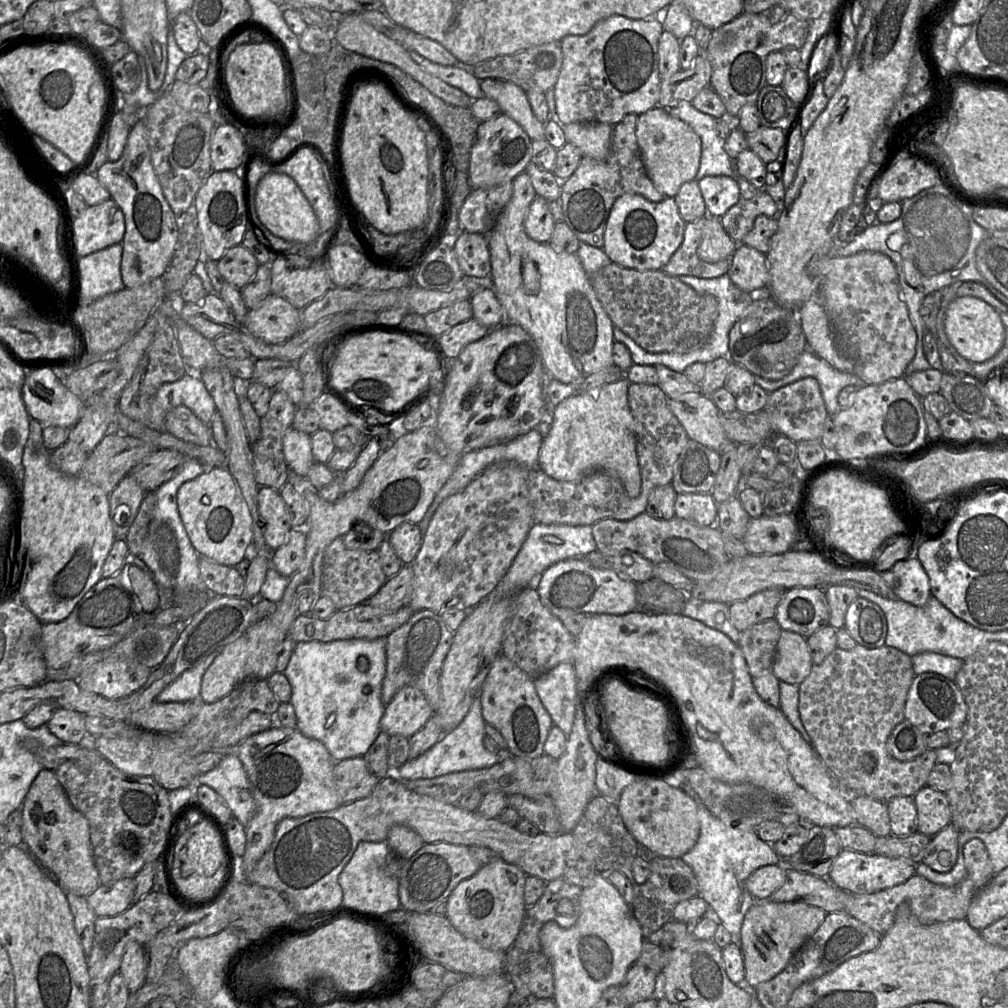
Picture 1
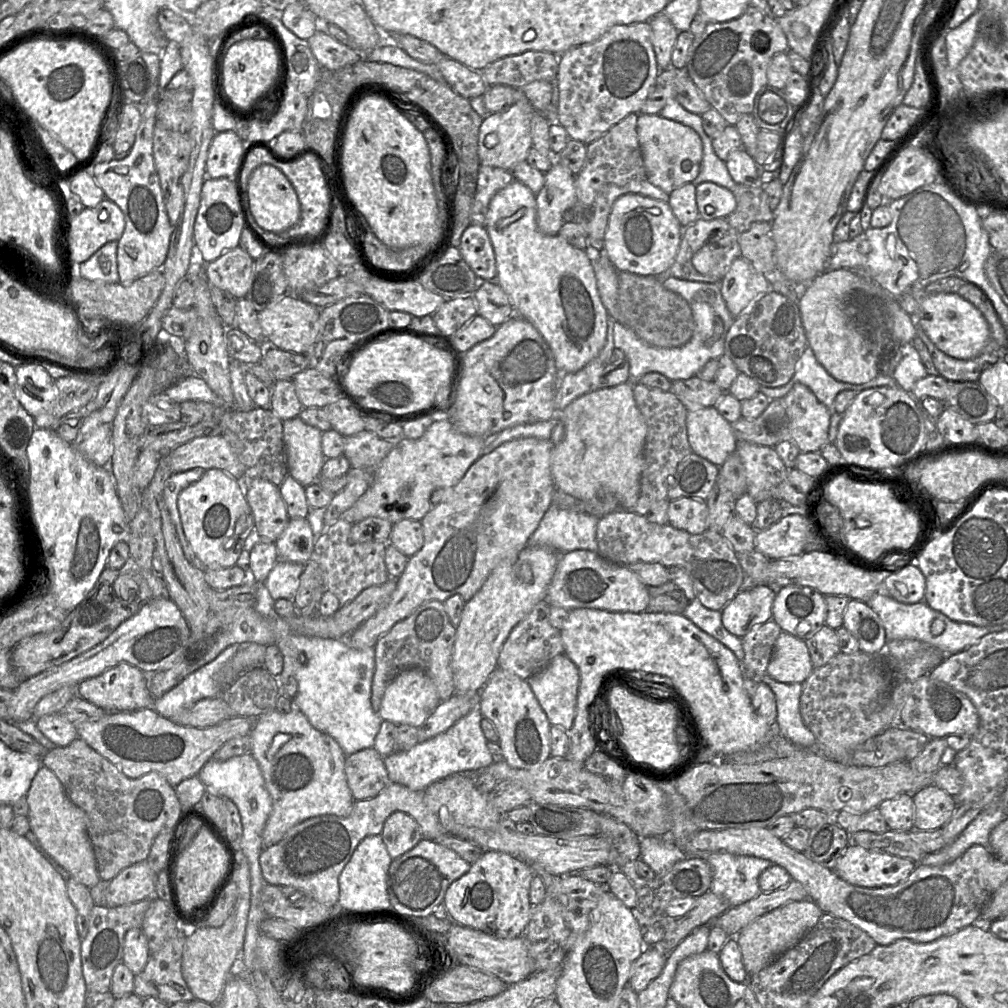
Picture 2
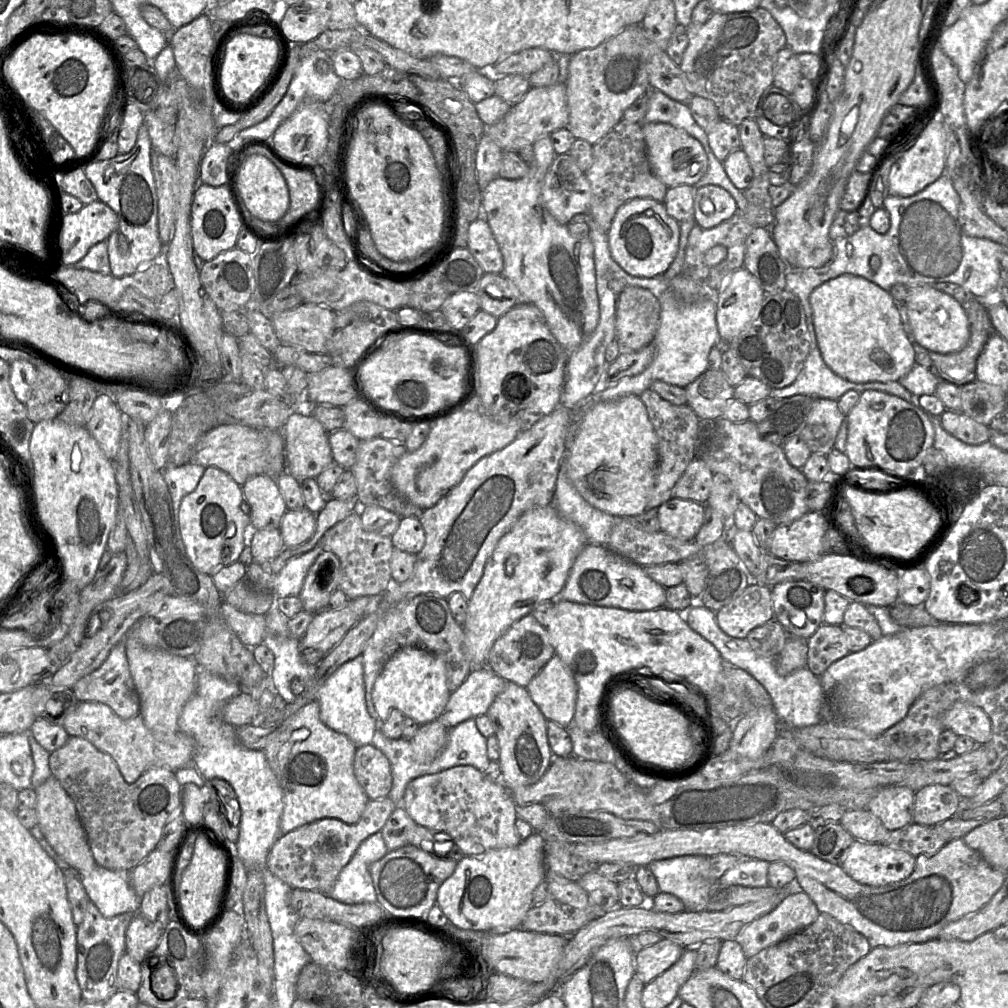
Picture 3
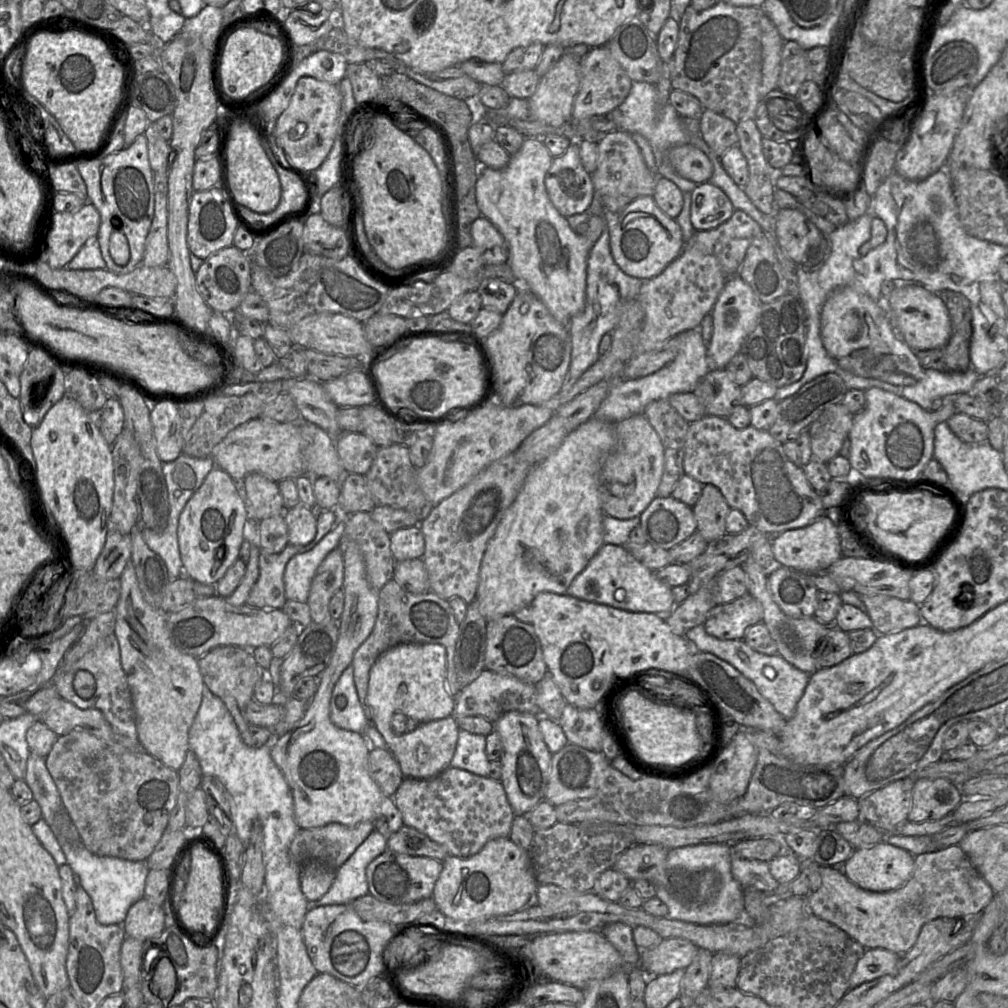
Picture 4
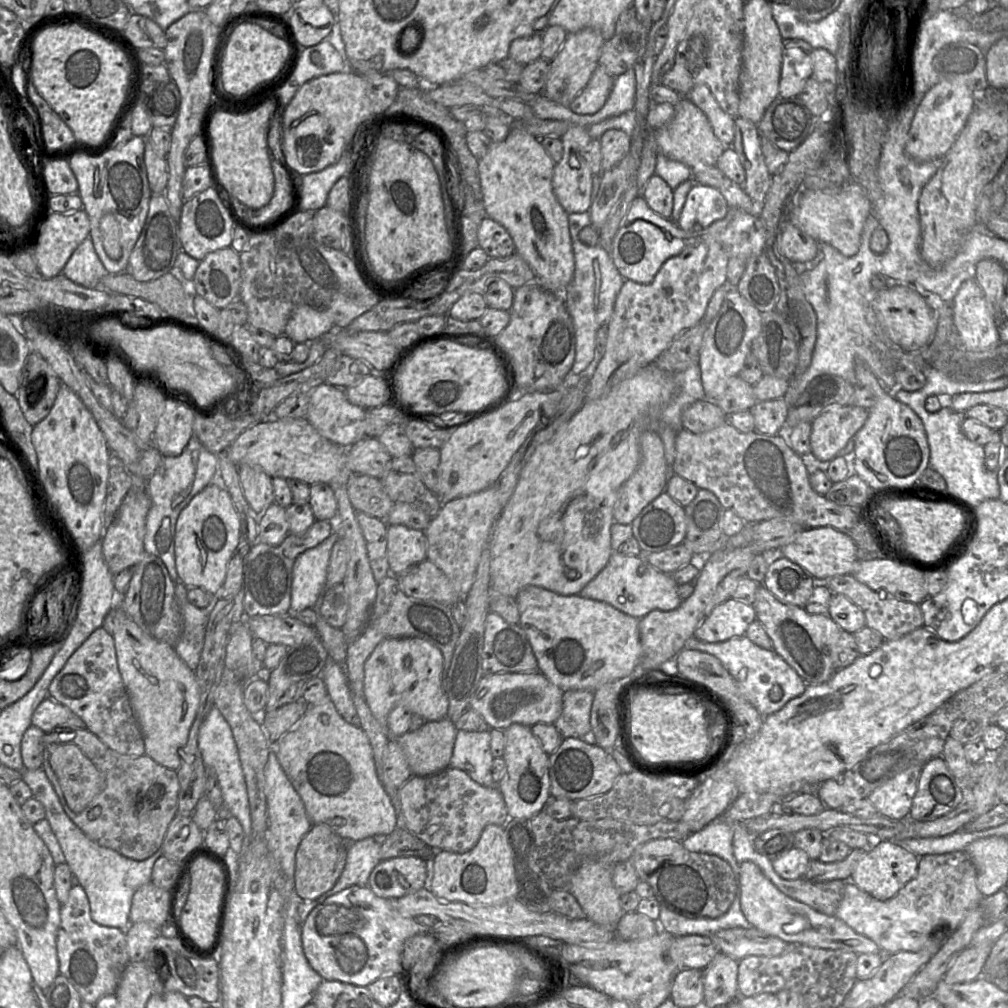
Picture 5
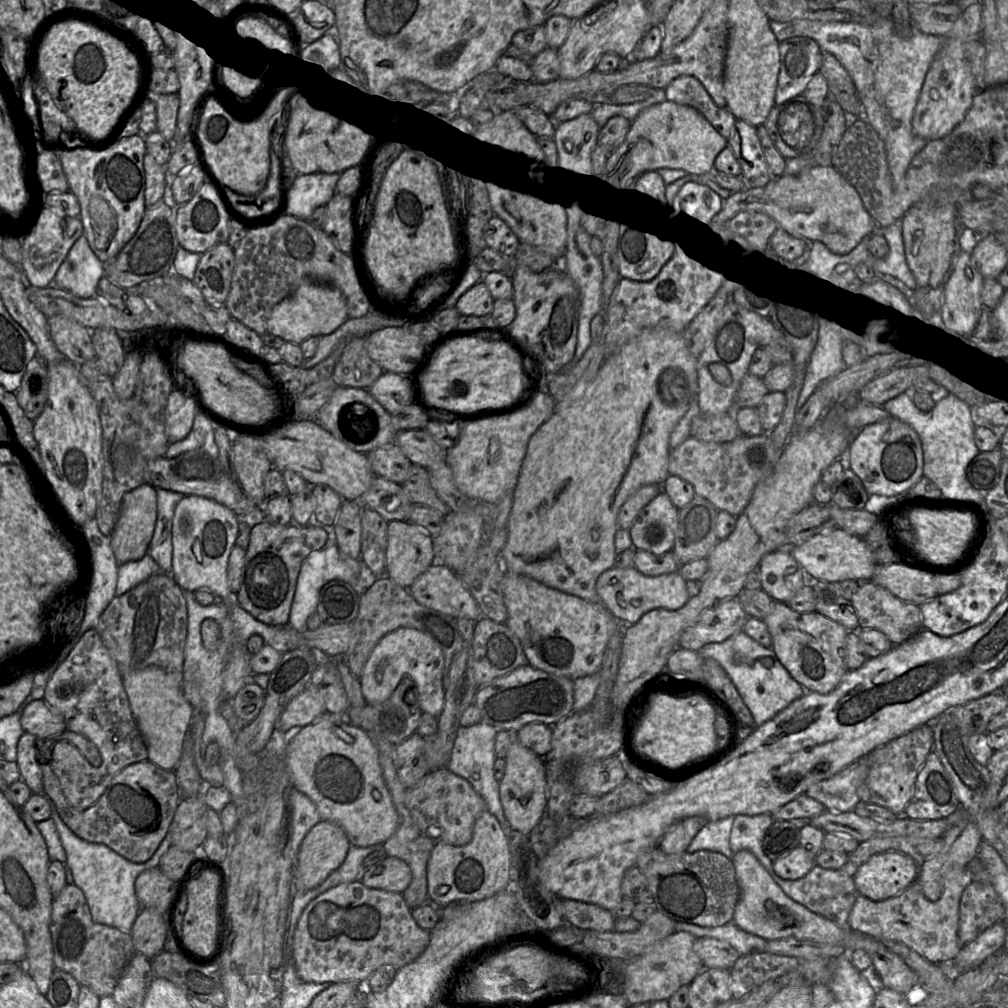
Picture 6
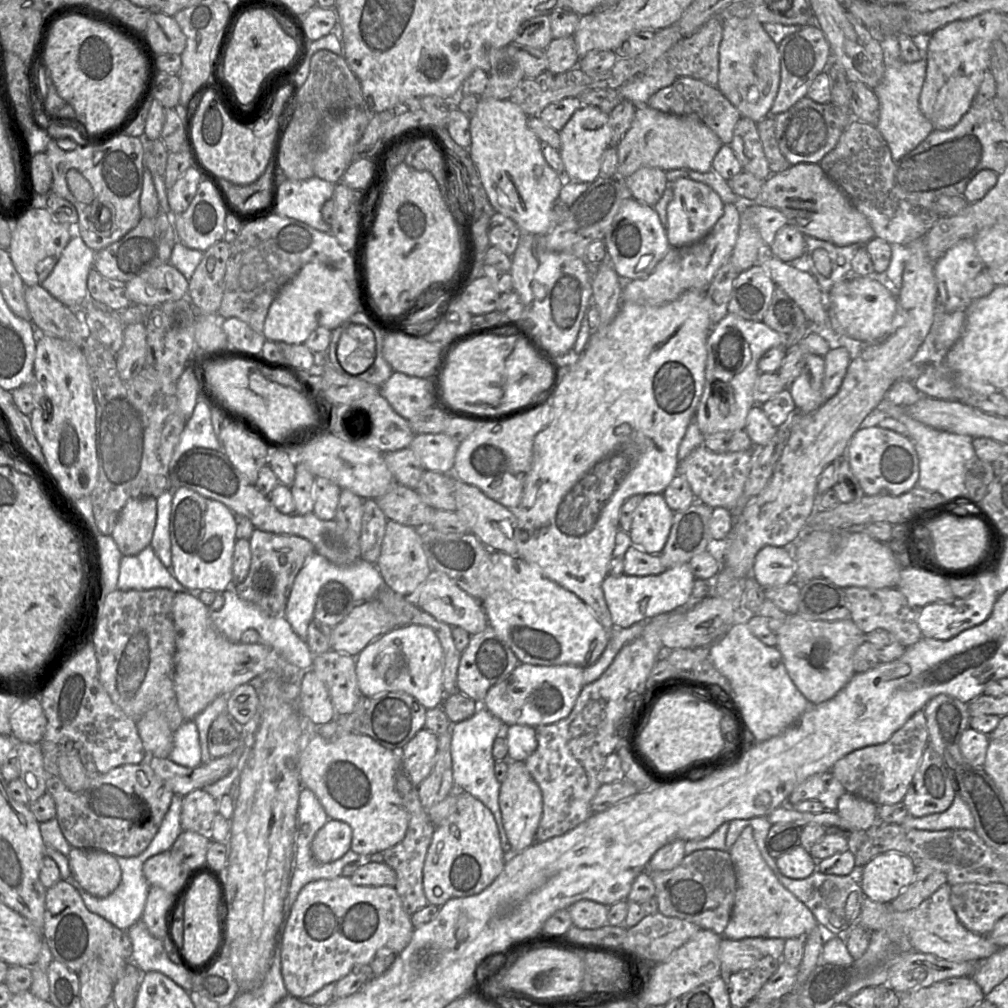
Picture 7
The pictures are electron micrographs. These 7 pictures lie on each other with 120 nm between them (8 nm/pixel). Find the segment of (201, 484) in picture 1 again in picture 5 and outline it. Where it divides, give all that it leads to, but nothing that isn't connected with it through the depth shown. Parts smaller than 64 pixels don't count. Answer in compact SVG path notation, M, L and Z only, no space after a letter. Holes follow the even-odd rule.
M209 483L180 512L175 527L177 575L187 587L216 593L226 577L227 565L236 553L240 521L228 491L223 485Z

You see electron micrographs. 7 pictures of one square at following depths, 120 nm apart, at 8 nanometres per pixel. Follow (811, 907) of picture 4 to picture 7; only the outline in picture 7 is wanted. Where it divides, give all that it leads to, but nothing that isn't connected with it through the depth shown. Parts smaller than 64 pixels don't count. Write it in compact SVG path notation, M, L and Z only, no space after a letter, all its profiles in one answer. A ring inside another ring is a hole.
M945 883L916 908L898 912L890 903L879 903L864 897L858 922L869 932L882 929L903 929L911 942L912 951L933 954L955 961L981 961L1000 949L987 936L967 930L958 920L950 903L951 885Z

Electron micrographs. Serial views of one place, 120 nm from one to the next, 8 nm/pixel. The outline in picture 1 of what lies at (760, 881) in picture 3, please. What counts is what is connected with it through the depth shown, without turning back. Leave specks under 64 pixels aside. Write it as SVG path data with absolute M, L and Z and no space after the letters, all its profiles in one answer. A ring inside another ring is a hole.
M698 804L698 818L700 821L699 838L694 847L681 858L694 871L699 885L698 896L701 896L708 903L712 915L731 933L732 942L740 946L744 917L756 902L762 902L756 901L748 891L746 886L747 879L756 869L769 864L782 864L783 859L776 853L772 844L759 838L756 829L730 827L713 816L704 804Z

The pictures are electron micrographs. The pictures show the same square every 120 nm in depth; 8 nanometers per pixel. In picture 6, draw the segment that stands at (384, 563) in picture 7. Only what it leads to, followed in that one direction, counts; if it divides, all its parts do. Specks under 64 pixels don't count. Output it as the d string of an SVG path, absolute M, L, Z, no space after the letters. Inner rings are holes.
M409 521L388 522L385 575L408 589L434 562L432 537L428 533Z

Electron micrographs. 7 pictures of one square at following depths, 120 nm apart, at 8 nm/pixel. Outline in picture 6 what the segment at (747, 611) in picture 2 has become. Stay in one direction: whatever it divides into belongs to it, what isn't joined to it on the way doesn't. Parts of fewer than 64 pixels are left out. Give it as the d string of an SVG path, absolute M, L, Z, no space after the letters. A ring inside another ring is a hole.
M737 598L725 599L706 610L692 626L686 628L677 647L697 652L706 644L723 642L743 630L748 618Z

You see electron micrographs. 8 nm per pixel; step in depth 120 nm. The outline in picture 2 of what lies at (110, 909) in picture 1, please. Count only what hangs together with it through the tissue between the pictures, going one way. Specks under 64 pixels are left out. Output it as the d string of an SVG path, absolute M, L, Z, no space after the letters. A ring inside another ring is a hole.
M146 860L123 869L108 882L105 906L115 908L152 898L156 875Z

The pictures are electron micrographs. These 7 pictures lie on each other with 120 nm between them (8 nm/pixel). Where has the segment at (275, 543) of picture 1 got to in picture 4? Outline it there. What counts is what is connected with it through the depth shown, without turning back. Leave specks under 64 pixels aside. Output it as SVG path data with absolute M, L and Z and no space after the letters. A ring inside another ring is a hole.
M250 473L243 479L245 501L252 517L263 519L284 513L282 496L278 483L260 473Z

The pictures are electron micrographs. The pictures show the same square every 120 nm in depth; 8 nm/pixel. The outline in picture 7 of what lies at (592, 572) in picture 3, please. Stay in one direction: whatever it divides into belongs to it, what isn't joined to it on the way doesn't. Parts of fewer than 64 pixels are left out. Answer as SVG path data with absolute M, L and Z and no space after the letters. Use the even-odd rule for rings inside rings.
M689 563L680 564L658 575L634 576L621 574L607 575L602 583L605 600L615 628L628 628L640 621L647 621L654 616L670 613L692 601L695 576Z

